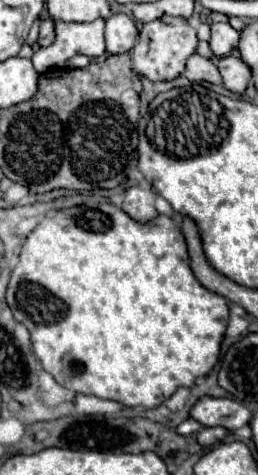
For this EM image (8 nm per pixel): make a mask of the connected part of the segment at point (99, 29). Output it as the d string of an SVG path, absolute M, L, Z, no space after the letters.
M98 18L90 24L74 24L74 22L54 22L56 38L50 46L40 48L32 56L32 64L38 72L46 72L50 68L64 68L66 60L76 54L84 56L102 56L104 48L104 20Z

